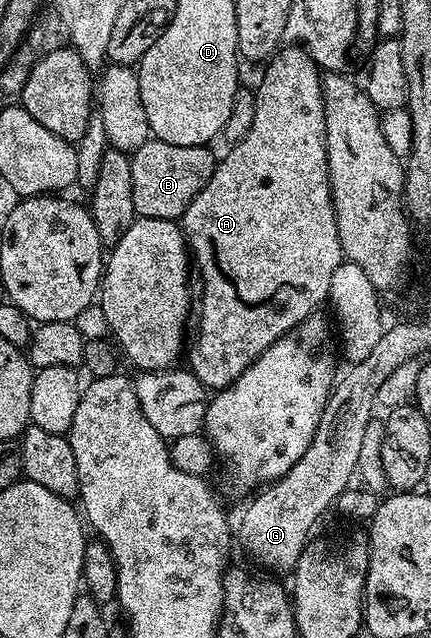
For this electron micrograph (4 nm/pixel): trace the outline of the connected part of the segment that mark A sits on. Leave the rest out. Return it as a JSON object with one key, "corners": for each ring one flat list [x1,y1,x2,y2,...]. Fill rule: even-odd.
{"corners":[[303,46,281,47,265,68,260,85,254,88,256,109,249,133,225,151,210,182,182,217,195,271,197,268,204,279,204,293,198,296,200,329,196,341,191,341,187,349,186,364,208,390,230,386,278,338,313,315,319,309,316,307,328,300,330,278,345,259,332,205,332,187,328,185,321,69]]}

